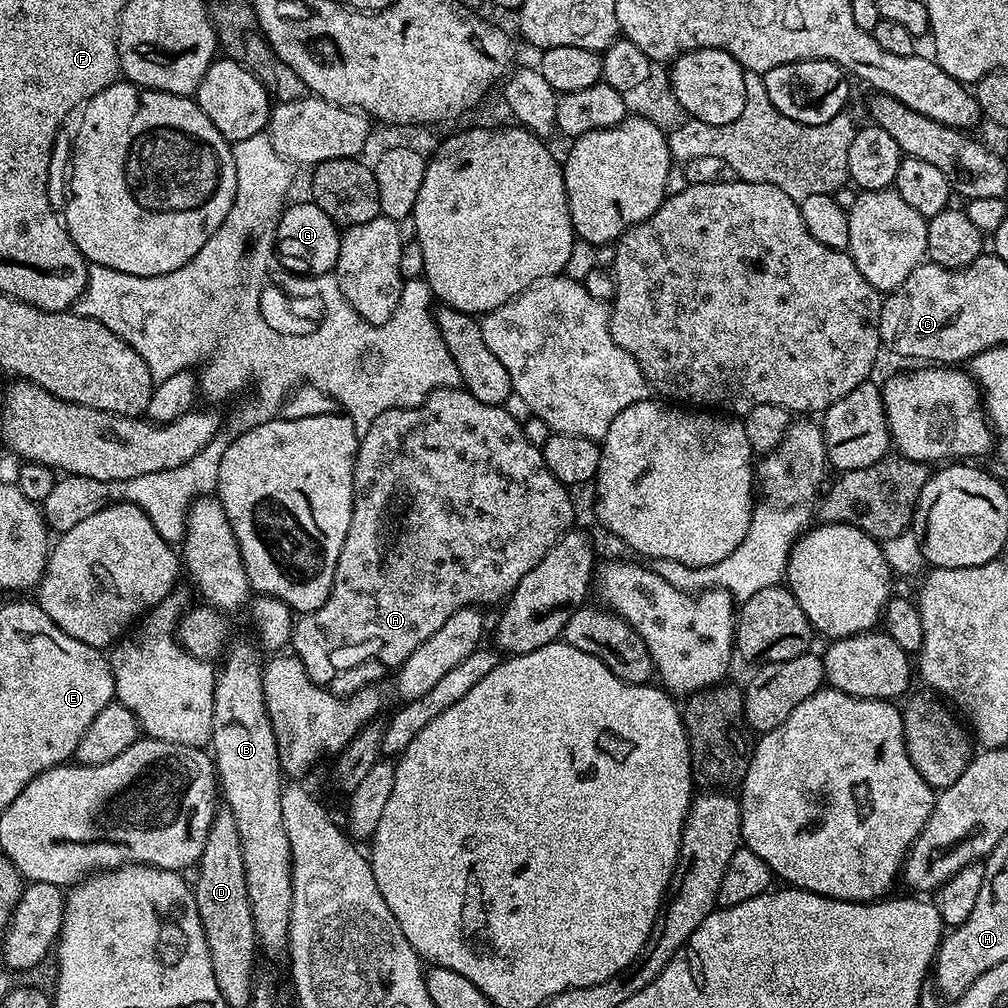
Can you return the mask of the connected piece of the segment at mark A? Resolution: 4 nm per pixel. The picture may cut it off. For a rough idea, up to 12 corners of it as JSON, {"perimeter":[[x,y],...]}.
{"perimeter":[[463,387],[374,418],[291,651],[395,670],[507,601],[569,485]]}

